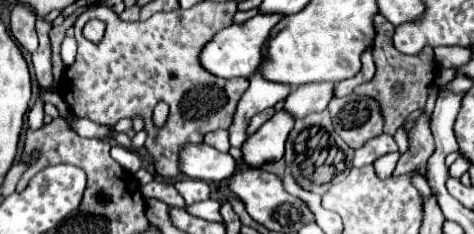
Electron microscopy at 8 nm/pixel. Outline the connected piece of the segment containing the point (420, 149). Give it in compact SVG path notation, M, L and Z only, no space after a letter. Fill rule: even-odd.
M423 114L415 128L409 132L409 150L399 158L397 172L395 174L407 174L407 172L419 172L421 176L427 176L427 162L435 152L433 134L429 130L427 114Z

